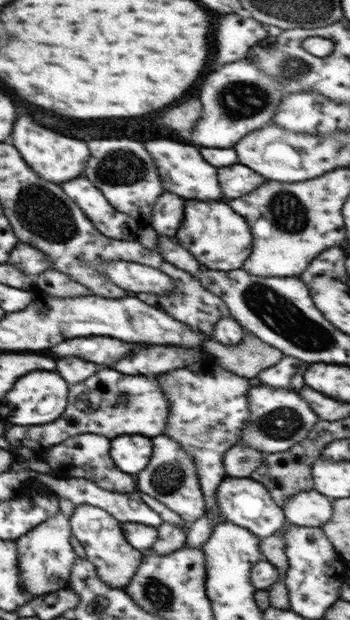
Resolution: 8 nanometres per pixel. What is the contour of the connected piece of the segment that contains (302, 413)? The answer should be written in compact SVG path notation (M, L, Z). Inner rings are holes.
M259 385L250 387L248 391L248 408L250 417L244 427L238 444L250 446L266 454L288 451L301 439L304 439L319 419L317 413L300 397L299 390L272 388Z

